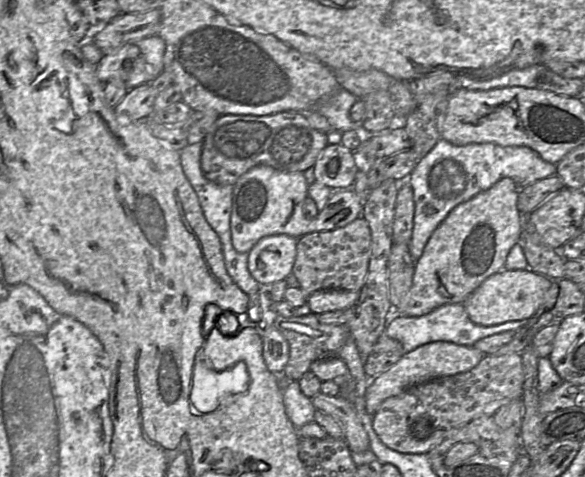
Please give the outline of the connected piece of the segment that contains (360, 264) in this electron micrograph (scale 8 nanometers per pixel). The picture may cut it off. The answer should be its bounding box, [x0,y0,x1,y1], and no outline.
[293,216,371,297]

